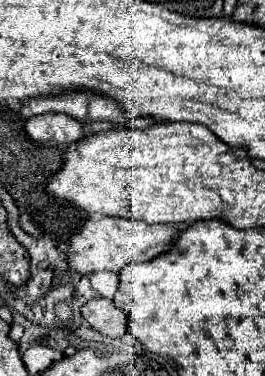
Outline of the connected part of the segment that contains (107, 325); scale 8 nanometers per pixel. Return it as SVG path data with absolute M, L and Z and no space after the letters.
M92 298L82 306L82 318L100 334L118 338L126 332L126 314L122 308L114 306L110 298Z

